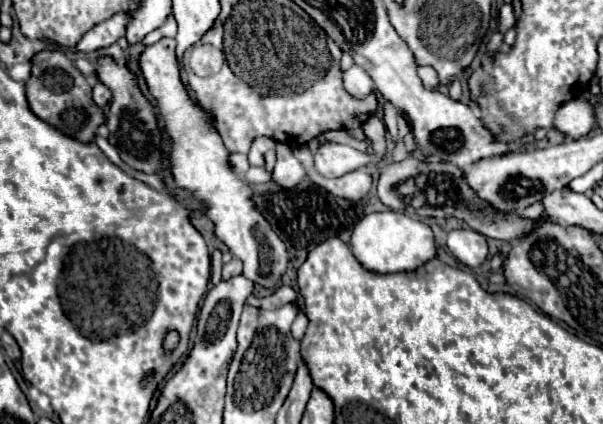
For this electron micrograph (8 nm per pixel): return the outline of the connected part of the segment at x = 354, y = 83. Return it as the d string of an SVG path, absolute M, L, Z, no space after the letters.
M354 64L344 72L344 88L356 98L364 98L374 90L374 82L360 66Z

